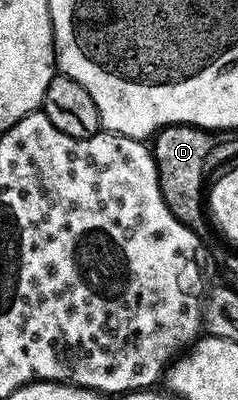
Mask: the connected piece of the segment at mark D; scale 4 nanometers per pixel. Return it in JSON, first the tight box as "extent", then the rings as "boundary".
{"extent":[152,124,222,233],"boundary":[[[171,124],[153,137],[152,151],[158,167],[158,181],[164,202],[168,210],[181,224],[194,232],[205,233],[208,224],[208,208],[204,203],[204,193],[208,188],[206,167],[214,156],[214,151],[221,146],[222,140],[217,131],[196,128],[189,124]]]}

